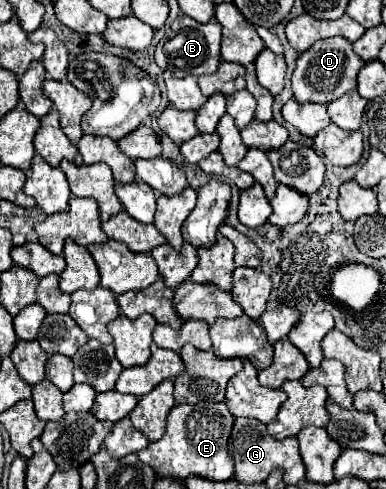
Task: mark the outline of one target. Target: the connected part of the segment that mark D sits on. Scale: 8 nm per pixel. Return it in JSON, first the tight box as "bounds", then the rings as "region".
{"bounds":[291,36,365,104],"region":[[[333,36],[327,40],[315,42],[307,52],[303,52],[297,58],[297,66],[291,76],[295,100],[329,104],[331,100],[343,96],[345,92],[349,92],[357,86],[357,72],[363,68],[363,64],[365,62],[353,52],[353,46],[341,36]]]}

